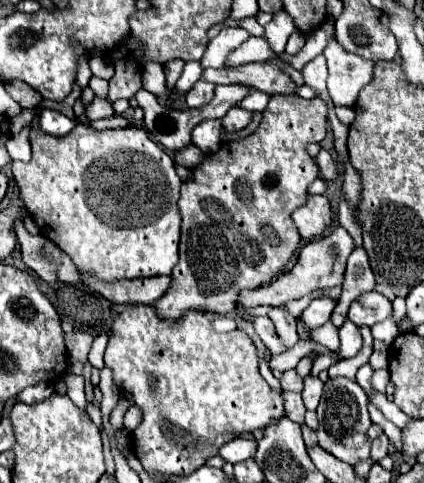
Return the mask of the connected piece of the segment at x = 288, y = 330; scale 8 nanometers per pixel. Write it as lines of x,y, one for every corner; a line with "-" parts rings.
274,308
270,314
268,314
276,326
276,332
282,340
282,344
286,346
286,350
290,350
296,342
298,342
298,334
296,334
296,318
292,318
288,312
280,310
280,308

